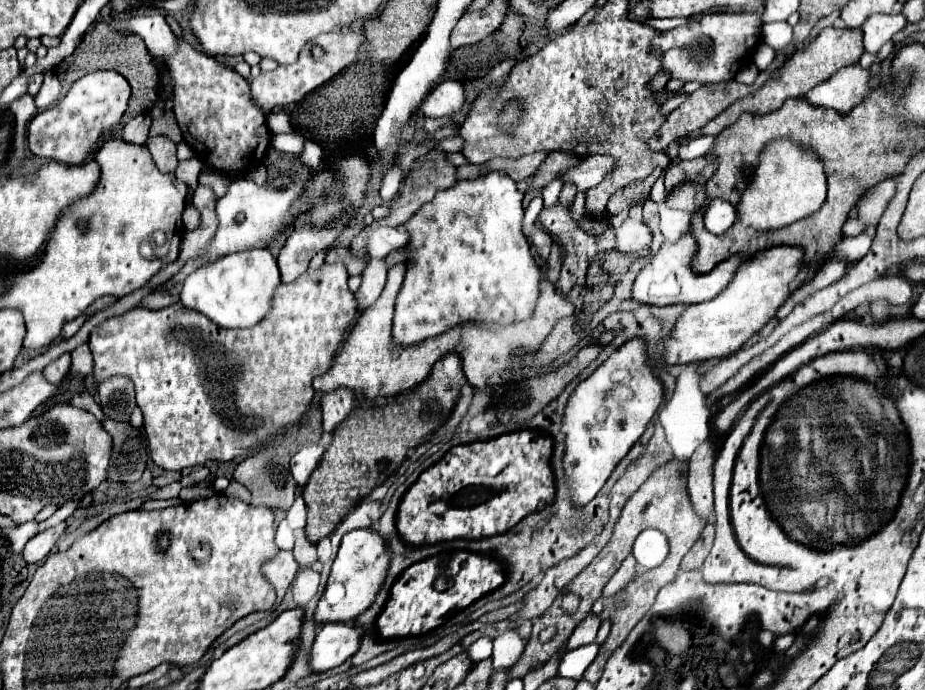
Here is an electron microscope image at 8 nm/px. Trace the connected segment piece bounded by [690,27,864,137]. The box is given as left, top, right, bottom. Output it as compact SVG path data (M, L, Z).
M826 27L810 45L806 45L806 47L800 49L800 51L796 51L780 69L774 71L774 75L766 81L766 85L760 87L760 89L752 95L750 105L746 105L746 97L740 99L740 101L736 101L734 105L730 105L728 109L724 109L718 117L714 117L712 121L708 121L702 129L690 133L690 137L718 135L718 133L722 133L722 129L734 125L742 113L752 113L752 115L766 115L766 113L772 113L772 111L780 109L786 99L806 95L812 87L824 83L824 81L826 81L830 75L834 75L838 69L848 67L848 65L856 65L862 53L864 53L864 45L862 45L862 31L860 31L860 29L834 29L834 27Z

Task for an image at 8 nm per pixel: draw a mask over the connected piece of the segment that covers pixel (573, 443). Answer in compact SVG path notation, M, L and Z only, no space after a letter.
M642 337L626 341L576 387L562 423L562 431L566 433L564 471L576 505L586 505L604 487L616 465L642 437L662 401L664 385L652 373Z

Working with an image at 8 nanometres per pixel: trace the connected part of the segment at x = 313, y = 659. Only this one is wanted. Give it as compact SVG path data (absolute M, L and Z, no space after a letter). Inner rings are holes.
M356 623L322 625L310 653L310 667L316 673L322 673L342 665L358 651L364 633L366 627Z

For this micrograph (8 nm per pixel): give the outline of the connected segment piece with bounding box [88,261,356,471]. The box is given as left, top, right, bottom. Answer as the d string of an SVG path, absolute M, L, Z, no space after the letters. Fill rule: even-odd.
M340 261L332 263L332 265L324 263L318 271L308 271L302 277L298 277L294 283L288 283L288 285L282 283L276 289L274 305L272 305L270 313L266 315L266 319L262 319L258 325L248 327L248 329L222 329L222 327L214 325L206 315L194 313L194 311L186 309L180 303L174 303L170 307L156 309L156 311L150 311L146 307L134 307L134 309L126 311L124 315L106 319L102 325L92 329L90 339L88 339L92 357L94 357L92 377L98 383L106 381L112 375L124 375L124 377L132 379L134 389L136 389L136 403L144 413L144 429L146 429L148 445L150 445L150 455L152 455L152 461L158 467L162 467L166 471L182 471L182 469L188 469L188 467L194 467L194 465L204 465L206 461L232 461L234 457L246 455L248 451L252 453L254 449L264 445L282 427L300 421L300 417L306 413L306 409L308 409L308 405L314 397L314 387L312 387L314 377L318 377L318 375L322 375L330 369L330 365L334 361L334 355L336 355L340 343L344 339L344 331L348 329L354 315L356 315L356 299L354 299L354 293L348 289L348 273L346 273L346 267ZM222 357L228 359L226 365L222 363Z

